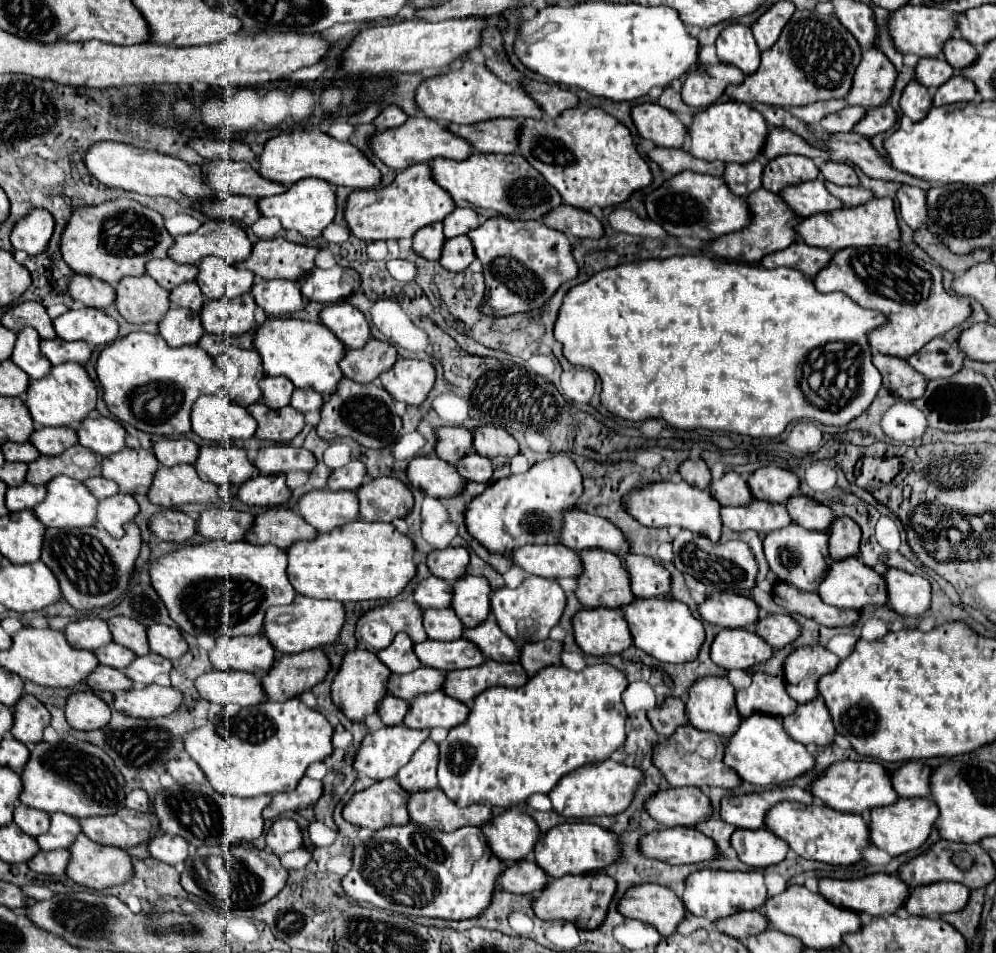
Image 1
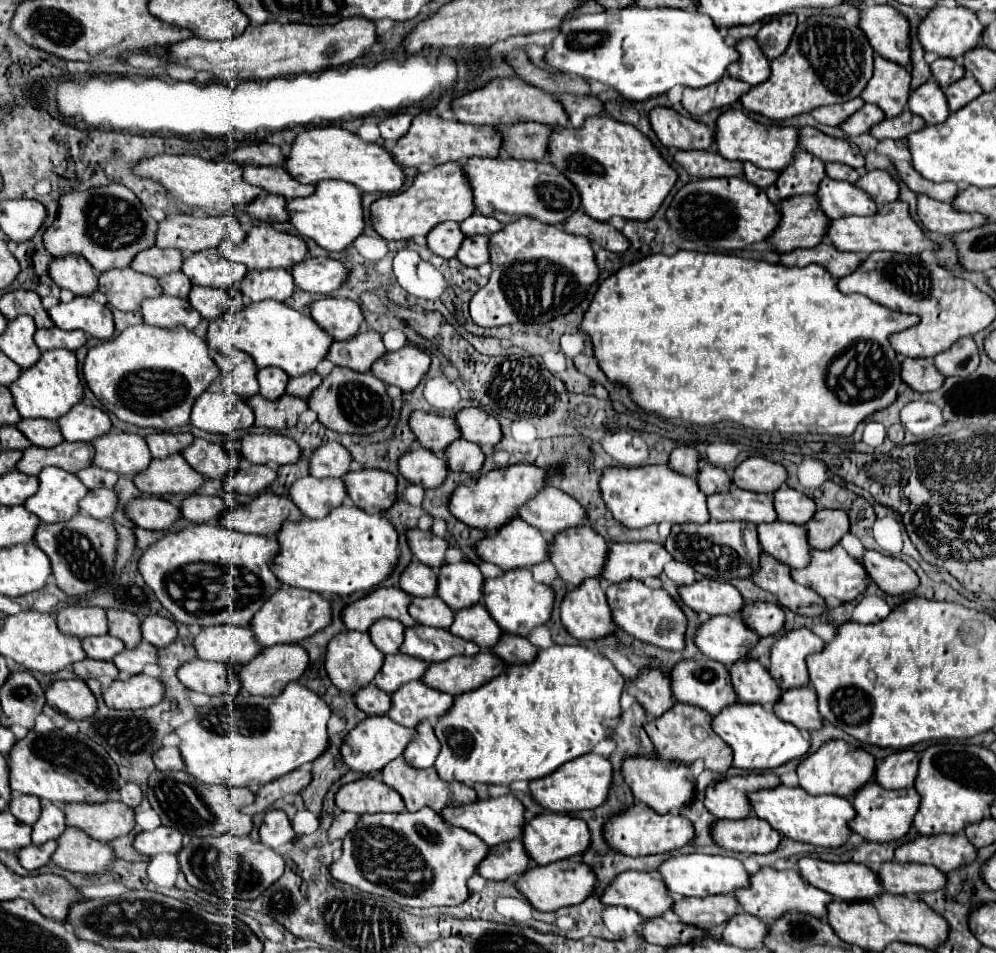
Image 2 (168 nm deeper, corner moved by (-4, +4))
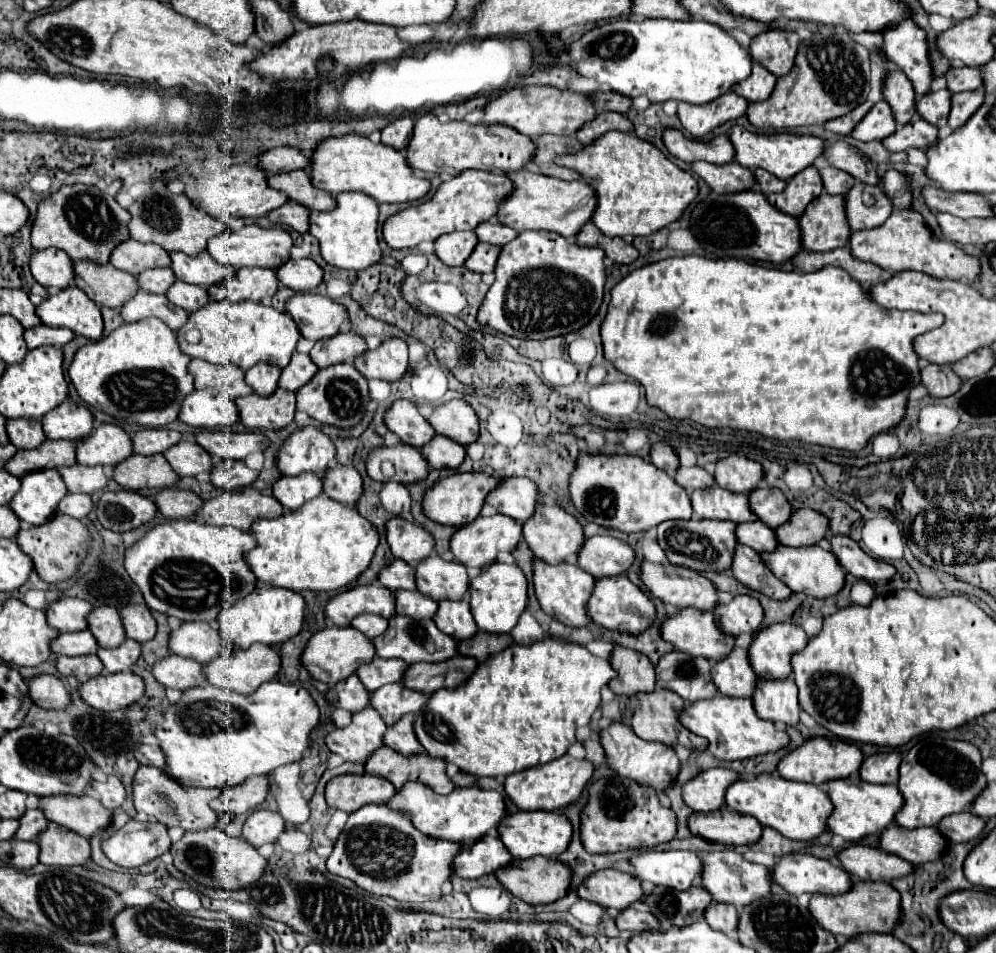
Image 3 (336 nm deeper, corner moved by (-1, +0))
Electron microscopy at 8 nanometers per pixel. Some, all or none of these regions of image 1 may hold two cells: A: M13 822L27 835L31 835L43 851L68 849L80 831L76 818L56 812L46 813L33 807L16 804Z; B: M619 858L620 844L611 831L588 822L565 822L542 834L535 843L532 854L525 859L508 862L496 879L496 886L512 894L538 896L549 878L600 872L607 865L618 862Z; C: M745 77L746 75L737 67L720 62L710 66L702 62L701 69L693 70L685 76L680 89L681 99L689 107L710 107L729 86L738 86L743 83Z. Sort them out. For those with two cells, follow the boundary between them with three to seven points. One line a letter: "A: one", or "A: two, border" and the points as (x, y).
A: two, border (50, 814), (47, 829), (34, 838)
B: two, border (533, 853), (534, 862), (549, 877)
C: one

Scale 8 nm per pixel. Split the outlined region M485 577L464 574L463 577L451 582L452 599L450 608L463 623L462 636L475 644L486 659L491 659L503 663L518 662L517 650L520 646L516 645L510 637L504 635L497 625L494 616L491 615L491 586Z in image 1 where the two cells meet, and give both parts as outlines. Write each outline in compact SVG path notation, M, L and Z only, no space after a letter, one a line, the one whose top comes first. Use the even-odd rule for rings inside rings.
M464 574L451 582L450 608L459 617L464 628L477 627L491 615L491 586L485 577Z
M492 615L477 627L463 628L462 636L475 644L486 659L503 663L518 662L517 650L520 646L504 635Z

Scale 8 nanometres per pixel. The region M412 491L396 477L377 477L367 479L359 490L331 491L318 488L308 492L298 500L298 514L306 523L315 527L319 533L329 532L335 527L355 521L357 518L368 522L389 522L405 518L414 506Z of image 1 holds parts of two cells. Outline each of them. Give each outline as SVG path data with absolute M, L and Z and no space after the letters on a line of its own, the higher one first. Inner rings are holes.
M396 477L367 479L355 491L359 500L359 519L368 522L389 522L405 518L414 506L409 487Z
M318 488L298 500L298 514L319 533L355 521L359 517L359 500L351 491L331 491Z

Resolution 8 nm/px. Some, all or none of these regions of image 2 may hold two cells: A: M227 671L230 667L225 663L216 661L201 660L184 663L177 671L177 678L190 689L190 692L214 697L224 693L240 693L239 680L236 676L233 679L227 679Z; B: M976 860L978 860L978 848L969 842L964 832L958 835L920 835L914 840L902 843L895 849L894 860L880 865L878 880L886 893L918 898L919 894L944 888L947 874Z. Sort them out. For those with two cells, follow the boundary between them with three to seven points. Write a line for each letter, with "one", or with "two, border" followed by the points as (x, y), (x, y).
A: one
B: two, border (893, 860), (903, 863), (919, 862), (921, 864), (931, 864), (946, 874)

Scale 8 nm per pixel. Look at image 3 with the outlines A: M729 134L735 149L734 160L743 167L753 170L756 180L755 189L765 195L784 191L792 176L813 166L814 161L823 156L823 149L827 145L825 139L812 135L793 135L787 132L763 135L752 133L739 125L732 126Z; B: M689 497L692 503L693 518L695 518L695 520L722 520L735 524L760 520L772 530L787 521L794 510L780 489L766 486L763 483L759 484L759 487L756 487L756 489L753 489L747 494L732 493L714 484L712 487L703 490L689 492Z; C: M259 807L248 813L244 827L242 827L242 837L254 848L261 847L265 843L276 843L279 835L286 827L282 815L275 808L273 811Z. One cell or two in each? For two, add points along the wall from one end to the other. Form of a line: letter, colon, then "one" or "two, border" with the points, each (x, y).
A: two, border (753, 170), (759, 167), (764, 168), (787, 181)
B: two, border (747, 494), (748, 506), (757, 519)
C: one

